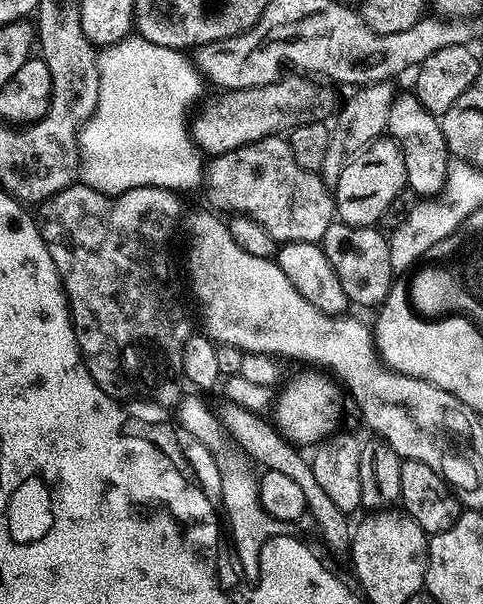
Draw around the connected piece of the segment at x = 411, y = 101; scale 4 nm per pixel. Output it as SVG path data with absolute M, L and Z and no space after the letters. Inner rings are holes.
M399 92L388 111L386 124L389 136L397 141L404 155L406 184L411 194L425 199L442 189L446 182L446 172L452 160L450 148L446 146L441 120L429 113L413 92Z

